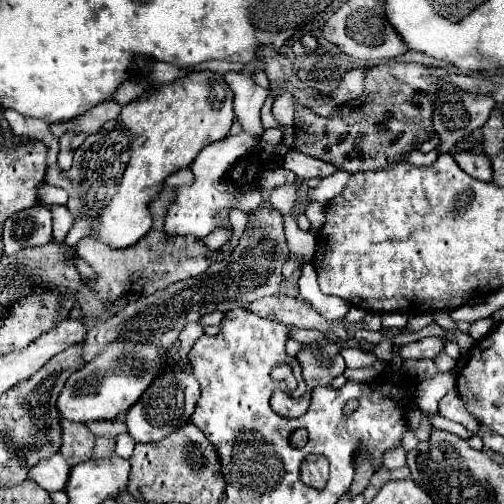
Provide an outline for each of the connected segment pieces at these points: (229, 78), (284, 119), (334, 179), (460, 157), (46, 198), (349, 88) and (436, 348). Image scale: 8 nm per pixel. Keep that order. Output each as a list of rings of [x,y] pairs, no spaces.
[[[227,72],[225,82],[229,84],[229,88],[235,94],[235,100],[233,100],[235,120],[243,126],[243,130],[249,136],[259,140],[265,132],[261,118],[259,118],[259,110],[261,110],[269,92],[265,88],[257,86],[251,80],[251,76],[247,76],[243,72]]]
[[[287,90],[277,94],[277,98],[275,98],[273,116],[275,116],[275,120],[281,128],[291,128],[293,126],[293,102],[295,102],[295,98]]]
[[[337,170],[335,174],[327,176],[321,180],[321,188],[311,188],[307,194],[307,204],[309,202],[323,202],[327,204],[331,198],[343,192],[345,182],[349,180],[349,174],[345,170]]]
[[[467,152],[467,154],[453,154],[457,164],[473,178],[483,180],[483,182],[491,182],[493,180],[493,168],[491,168],[491,160],[481,154],[481,152]]]
[[[41,184],[39,190],[39,202],[45,206],[53,206],[53,204],[67,204],[67,192],[63,188],[51,186],[51,184]]]
[[[351,70],[349,74],[345,74],[345,78],[341,80],[339,88],[329,92],[327,96],[333,100],[333,102],[349,102],[349,100],[355,100],[361,96],[363,92],[363,78],[365,78],[365,72],[367,70]]]
[[[423,338],[419,342],[411,342],[401,346],[403,360],[409,358],[435,358],[445,348],[445,342],[441,338]]]

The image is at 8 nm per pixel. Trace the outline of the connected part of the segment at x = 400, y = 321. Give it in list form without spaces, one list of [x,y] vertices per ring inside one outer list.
[[[391,312],[391,314],[381,314],[381,322],[383,322],[383,328],[405,328],[407,326],[407,316],[401,314],[401,312]]]

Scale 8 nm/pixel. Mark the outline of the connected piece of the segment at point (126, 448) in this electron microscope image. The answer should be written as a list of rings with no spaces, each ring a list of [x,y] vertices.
[[[121,434],[121,436],[117,436],[115,454],[119,454],[121,458],[129,458],[133,452],[133,446],[135,446],[135,440],[129,438],[129,434]]]

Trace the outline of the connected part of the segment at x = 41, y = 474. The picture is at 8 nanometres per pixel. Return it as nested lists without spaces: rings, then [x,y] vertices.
[[[57,454],[57,456],[33,466],[29,476],[37,484],[41,484],[45,490],[57,492],[57,490],[65,490],[69,472],[71,472],[71,466],[65,462],[65,458],[61,454]]]

